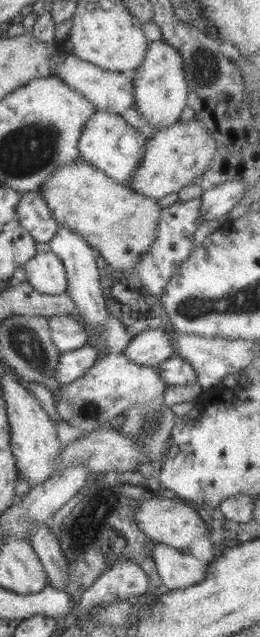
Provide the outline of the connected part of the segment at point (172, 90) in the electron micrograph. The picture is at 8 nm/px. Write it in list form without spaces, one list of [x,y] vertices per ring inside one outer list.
[[[156,40],[148,45],[144,60],[132,78],[135,108],[156,129],[163,130],[177,122],[186,106],[188,93],[182,61],[181,54],[172,45]]]

